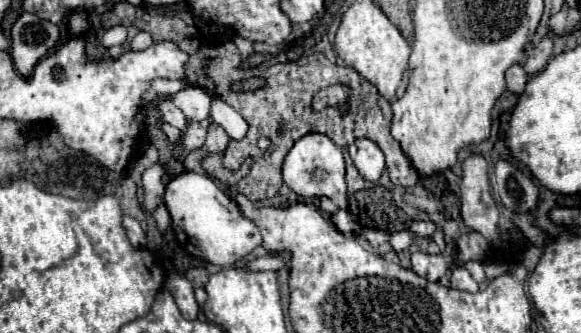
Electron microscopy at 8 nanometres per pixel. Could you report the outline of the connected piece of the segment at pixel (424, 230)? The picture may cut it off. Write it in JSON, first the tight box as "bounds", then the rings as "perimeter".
{"bounds":[410,222,438,238],"perimeter":[[[414,222],[410,226],[410,230],[418,236],[418,238],[430,238],[436,230],[438,230],[438,224],[434,222]]]}

